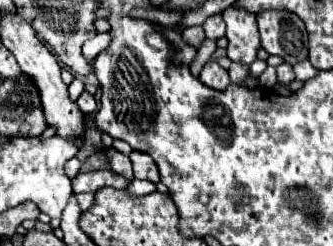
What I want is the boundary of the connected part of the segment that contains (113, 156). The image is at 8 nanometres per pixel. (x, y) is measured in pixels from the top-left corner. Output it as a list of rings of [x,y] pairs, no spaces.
[[[111,147],[109,151],[103,151],[103,153],[107,153],[109,163],[111,163],[111,167],[113,167],[113,171],[115,171],[115,173],[119,173],[119,175],[123,175],[123,177],[127,177],[127,179],[133,179],[131,161],[129,161],[125,155],[121,155],[119,151],[115,151],[113,147]]]

